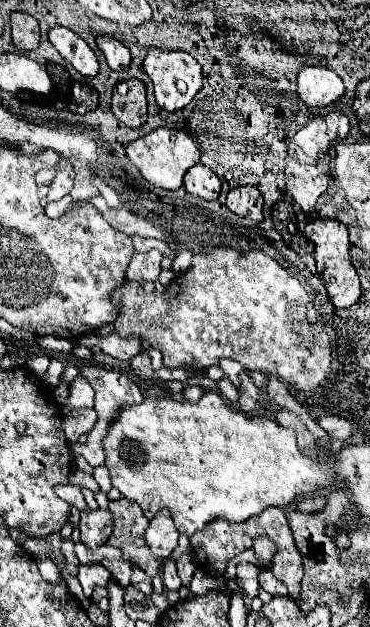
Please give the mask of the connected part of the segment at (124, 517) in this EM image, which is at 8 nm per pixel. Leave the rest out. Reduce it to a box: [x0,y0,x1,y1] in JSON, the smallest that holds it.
[108,498,160,576]

